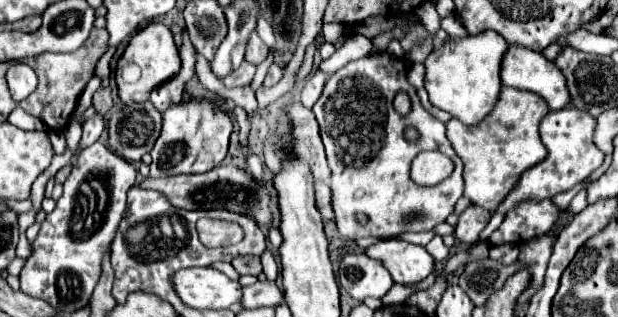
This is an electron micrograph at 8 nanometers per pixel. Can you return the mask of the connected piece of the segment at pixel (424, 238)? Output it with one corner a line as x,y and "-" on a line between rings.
427,231
427,233
401,233
401,235
397,235
397,239
409,241
409,243
417,243
417,245
427,245
433,237
435,237
435,233
431,233
431,231

